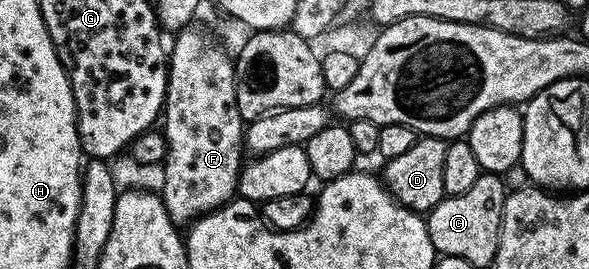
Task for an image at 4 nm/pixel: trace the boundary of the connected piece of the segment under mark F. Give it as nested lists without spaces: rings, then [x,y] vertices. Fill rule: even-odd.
[[[194,28],[178,30],[176,37],[179,38],[175,46],[170,46],[165,116],[161,121],[161,132],[167,139],[167,160],[161,166],[161,196],[171,220],[179,227],[213,209],[220,209],[232,200],[236,196],[239,171],[245,161],[245,122],[237,107],[235,61],[232,54],[230,57],[205,30]]]

